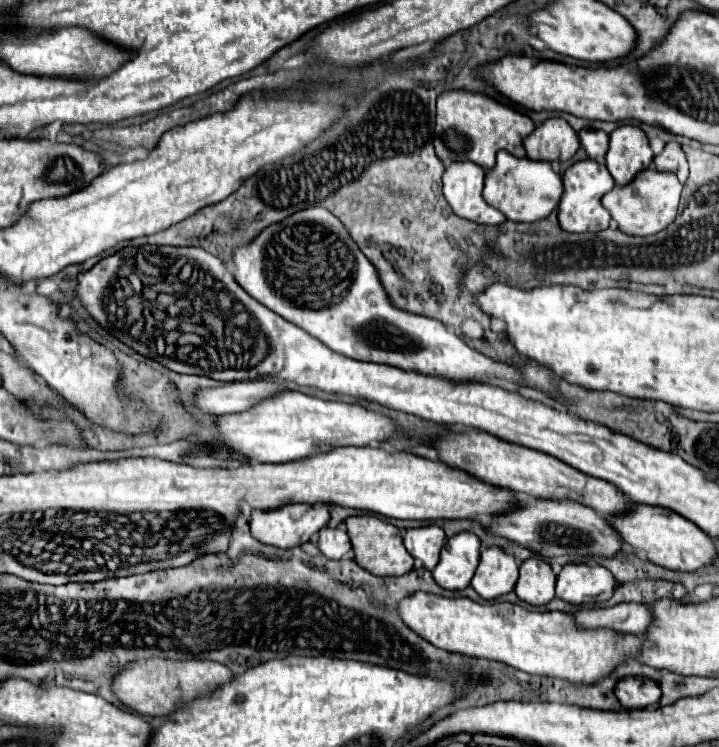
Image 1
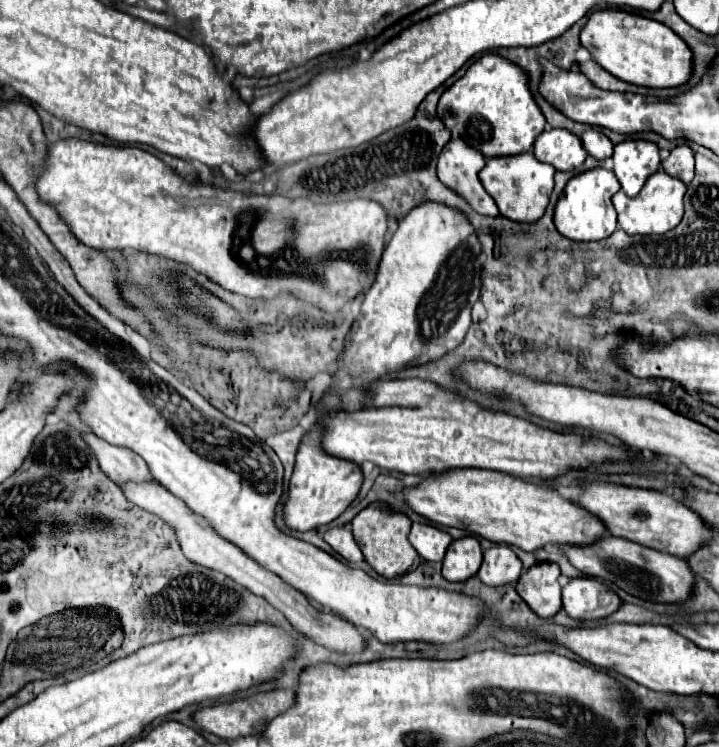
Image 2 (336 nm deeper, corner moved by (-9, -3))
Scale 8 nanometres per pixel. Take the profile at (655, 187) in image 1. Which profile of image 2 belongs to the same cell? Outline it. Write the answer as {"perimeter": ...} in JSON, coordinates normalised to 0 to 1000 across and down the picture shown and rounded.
{"perimeter":[[[921,226],[912,229],[912,234],[907,234],[907,240],[901,240],[901,245],[896,248],[896,253],[887,264],[879,266],[879,264],[868,261],[868,256],[860,256],[851,264],[851,274],[860,285],[860,304],[868,307],[873,315],[910,315],[910,312],[932,309],[949,293],[951,258],[954,258],[954,248],[946,245],[946,240],[935,240]]]}

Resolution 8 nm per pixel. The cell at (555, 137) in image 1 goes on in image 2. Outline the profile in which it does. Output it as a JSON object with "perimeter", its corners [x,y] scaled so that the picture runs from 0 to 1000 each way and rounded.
{"perimeter":[[[759,173],[743,191],[743,207],[776,229],[798,229],[818,210],[809,189],[787,173]]]}

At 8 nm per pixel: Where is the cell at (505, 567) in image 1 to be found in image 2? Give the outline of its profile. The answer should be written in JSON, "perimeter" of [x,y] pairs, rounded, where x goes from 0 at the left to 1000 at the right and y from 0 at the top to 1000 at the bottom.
{"perimeter":[[[687,730],[673,738],[670,759],[665,762],[665,772],[670,780],[693,786],[704,780],[718,780],[726,767],[726,751],[707,730]]]}

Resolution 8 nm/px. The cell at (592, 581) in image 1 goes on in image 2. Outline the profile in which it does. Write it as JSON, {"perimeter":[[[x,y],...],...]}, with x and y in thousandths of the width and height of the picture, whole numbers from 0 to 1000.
{"perimeter":[[[801,772],[782,788],[782,815],[804,831],[829,831],[851,823],[865,810],[862,799],[823,772]]]}

